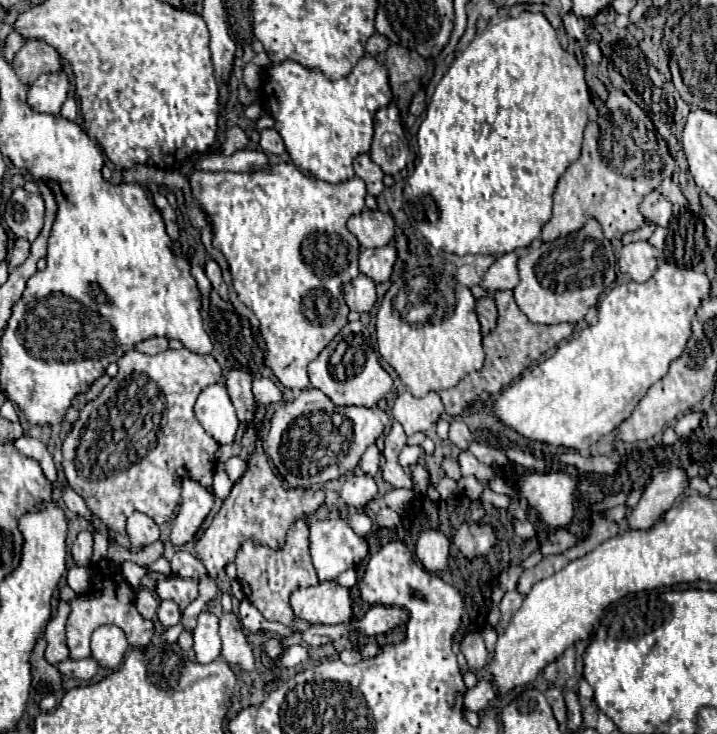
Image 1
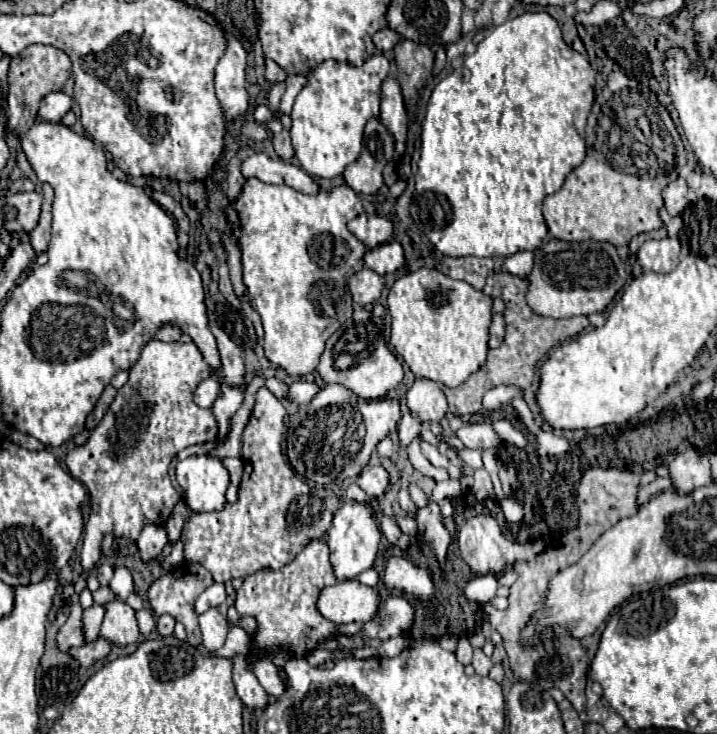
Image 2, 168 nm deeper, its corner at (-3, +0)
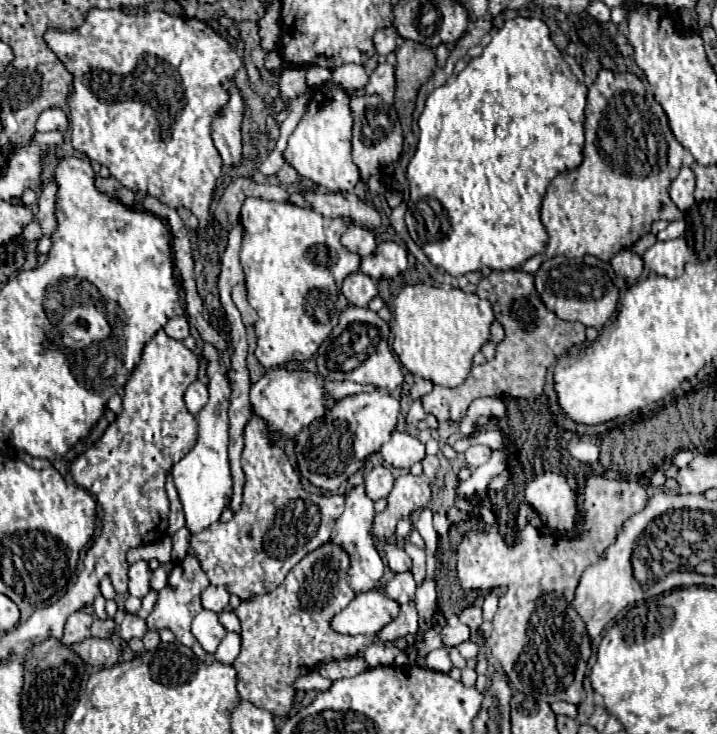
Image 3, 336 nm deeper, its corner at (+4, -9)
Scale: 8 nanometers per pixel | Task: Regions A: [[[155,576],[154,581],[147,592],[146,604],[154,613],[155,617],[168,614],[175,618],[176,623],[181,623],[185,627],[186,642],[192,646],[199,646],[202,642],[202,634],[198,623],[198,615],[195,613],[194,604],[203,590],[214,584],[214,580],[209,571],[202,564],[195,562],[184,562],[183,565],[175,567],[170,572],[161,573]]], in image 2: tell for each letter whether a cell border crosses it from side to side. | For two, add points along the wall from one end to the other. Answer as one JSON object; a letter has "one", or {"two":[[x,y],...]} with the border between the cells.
{"A":"one"}

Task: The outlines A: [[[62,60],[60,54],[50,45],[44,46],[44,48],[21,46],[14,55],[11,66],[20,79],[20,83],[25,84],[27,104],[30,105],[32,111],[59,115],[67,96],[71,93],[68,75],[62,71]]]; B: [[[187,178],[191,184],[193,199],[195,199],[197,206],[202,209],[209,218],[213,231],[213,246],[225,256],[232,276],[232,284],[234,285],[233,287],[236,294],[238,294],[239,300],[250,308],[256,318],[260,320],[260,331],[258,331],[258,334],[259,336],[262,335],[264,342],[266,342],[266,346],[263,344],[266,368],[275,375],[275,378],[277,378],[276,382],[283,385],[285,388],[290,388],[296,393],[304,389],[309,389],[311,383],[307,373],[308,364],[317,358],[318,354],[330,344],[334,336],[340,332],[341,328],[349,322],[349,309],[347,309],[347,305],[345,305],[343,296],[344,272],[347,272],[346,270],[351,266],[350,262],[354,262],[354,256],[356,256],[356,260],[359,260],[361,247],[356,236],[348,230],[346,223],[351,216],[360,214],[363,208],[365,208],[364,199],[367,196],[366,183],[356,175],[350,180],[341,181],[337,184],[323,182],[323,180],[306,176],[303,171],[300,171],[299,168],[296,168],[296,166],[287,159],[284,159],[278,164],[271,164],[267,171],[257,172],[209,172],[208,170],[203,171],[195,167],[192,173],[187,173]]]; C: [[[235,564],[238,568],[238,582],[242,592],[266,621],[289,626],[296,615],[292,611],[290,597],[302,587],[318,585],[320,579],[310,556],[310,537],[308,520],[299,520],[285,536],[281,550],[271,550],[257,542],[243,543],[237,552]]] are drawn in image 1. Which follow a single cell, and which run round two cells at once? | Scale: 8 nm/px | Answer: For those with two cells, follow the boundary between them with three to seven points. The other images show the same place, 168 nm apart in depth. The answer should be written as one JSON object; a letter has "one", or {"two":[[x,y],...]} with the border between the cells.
{"A":{"two":[[61,71],[43,73],[26,88]]},"B":"one","C":"one"}

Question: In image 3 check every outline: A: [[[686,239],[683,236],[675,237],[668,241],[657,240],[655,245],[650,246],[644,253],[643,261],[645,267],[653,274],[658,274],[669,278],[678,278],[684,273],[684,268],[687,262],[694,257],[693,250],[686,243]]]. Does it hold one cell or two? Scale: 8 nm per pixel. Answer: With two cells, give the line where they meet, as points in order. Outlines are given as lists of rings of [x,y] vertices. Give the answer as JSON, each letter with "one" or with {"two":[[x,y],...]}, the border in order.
{"A":"one"}

